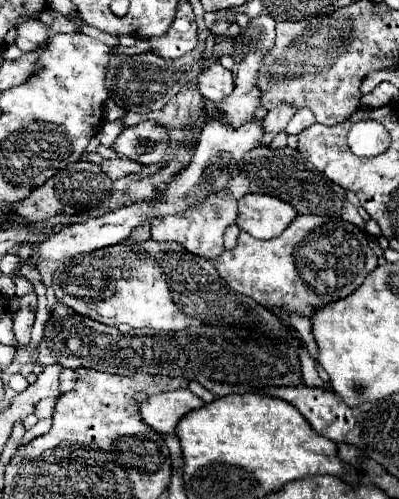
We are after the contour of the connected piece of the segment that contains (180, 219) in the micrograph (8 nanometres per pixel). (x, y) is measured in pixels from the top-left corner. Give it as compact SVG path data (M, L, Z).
M211 194L203 206L195 206L195 210L185 210L183 214L169 214L167 218L155 218L151 222L151 238L155 242L177 242L187 252L201 256L205 260L215 260L223 254L223 234L225 228L235 224L237 218L237 200L227 194Z

